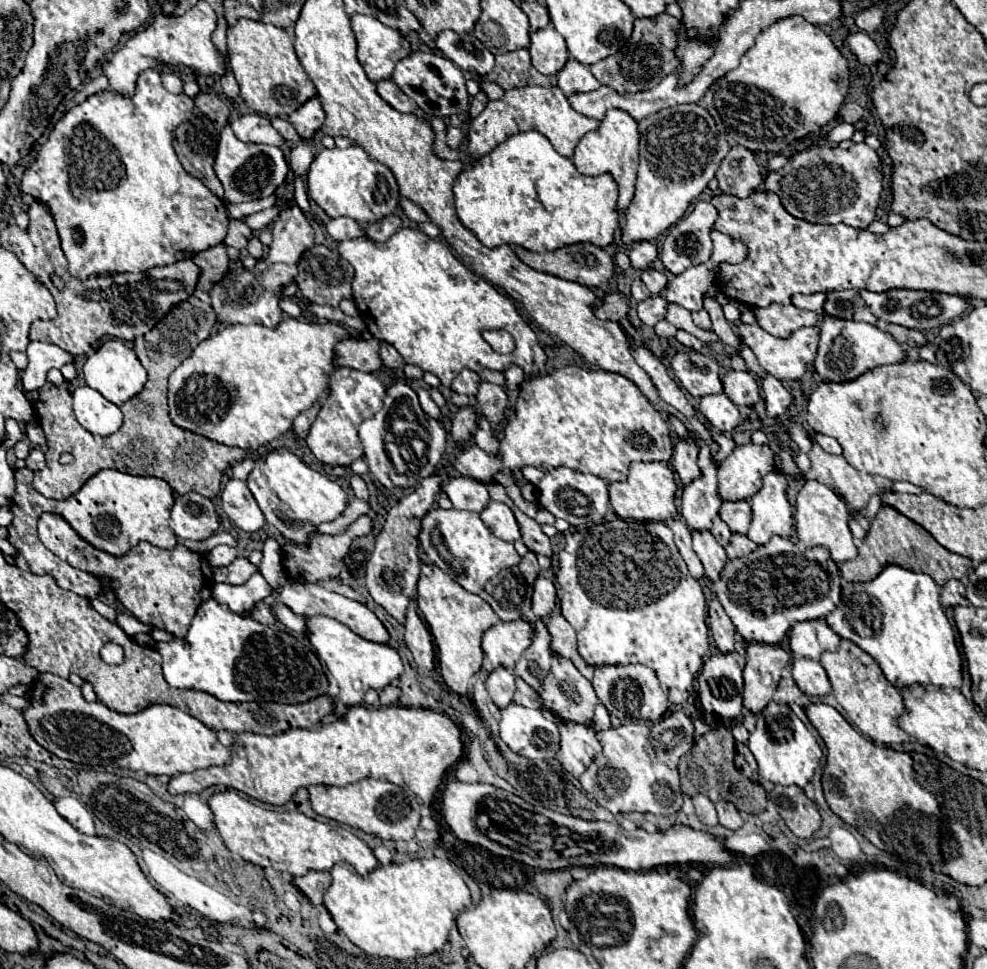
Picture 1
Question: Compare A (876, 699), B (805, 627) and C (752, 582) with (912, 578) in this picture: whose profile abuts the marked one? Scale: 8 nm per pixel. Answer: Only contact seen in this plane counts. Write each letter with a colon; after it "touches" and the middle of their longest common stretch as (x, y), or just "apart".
A: touches (874, 660)
B: touches (832, 628)
C: touches (836, 605)

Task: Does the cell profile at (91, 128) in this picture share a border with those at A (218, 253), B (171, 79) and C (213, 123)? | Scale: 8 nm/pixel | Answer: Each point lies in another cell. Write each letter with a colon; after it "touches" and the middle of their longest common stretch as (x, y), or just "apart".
A: touches (207, 248)
B: touches (166, 88)
C: touches (180, 160)

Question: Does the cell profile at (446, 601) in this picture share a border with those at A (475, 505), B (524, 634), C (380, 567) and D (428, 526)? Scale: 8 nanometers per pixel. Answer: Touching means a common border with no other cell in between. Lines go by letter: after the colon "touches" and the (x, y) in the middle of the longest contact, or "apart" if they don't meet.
A: apart
B: touches (483, 634)
C: touches (417, 581)
D: touches (454, 580)

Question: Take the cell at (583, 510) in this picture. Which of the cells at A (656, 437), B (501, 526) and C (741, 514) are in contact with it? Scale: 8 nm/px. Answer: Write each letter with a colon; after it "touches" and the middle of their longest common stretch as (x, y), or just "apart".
A: touches (580, 472)
B: apart
C: apart

